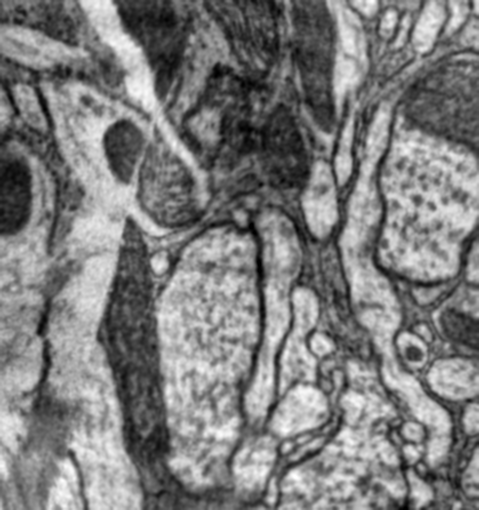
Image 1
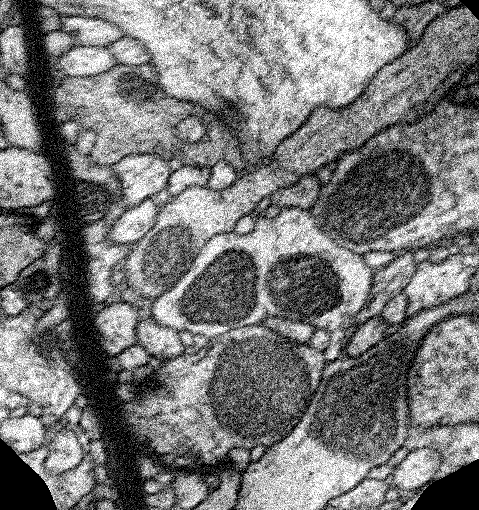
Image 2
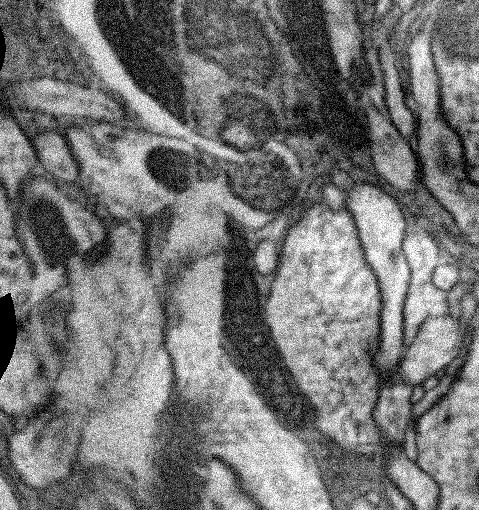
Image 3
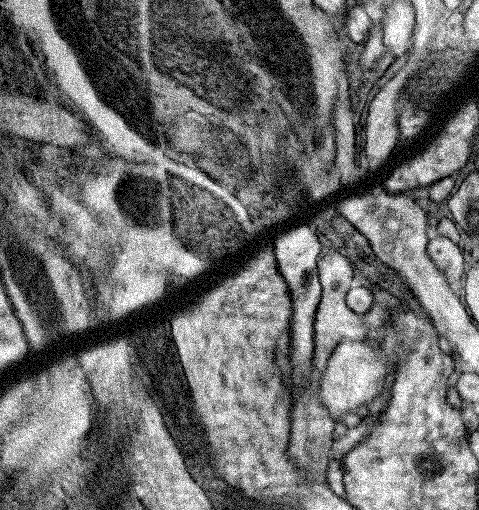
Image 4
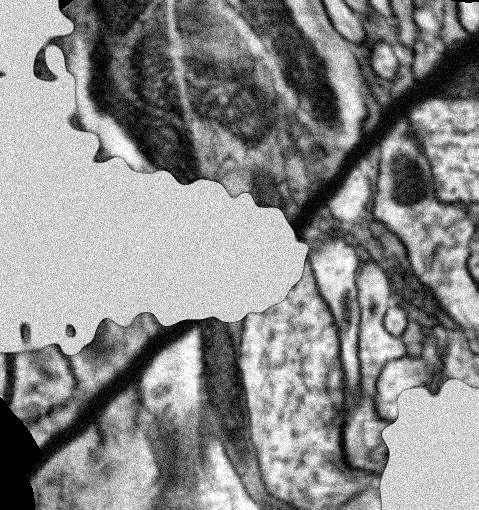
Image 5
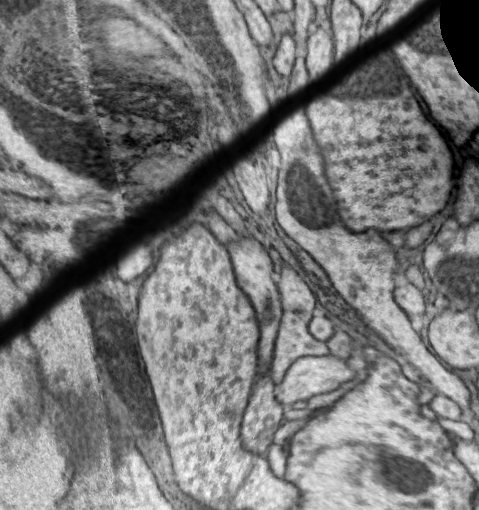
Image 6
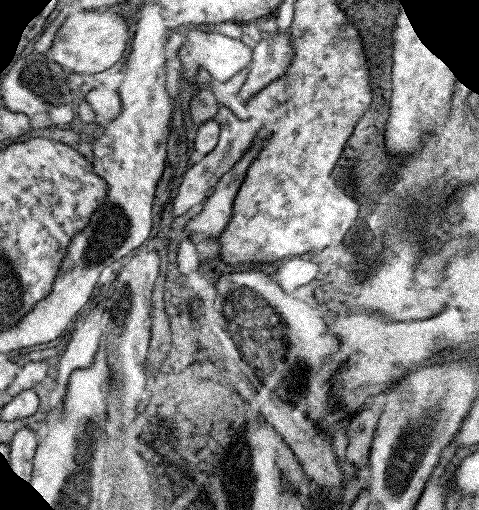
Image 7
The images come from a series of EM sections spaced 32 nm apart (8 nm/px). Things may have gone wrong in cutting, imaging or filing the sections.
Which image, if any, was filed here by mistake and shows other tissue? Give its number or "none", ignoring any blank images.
2

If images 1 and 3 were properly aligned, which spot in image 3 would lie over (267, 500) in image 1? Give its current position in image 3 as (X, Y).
(408, 454)

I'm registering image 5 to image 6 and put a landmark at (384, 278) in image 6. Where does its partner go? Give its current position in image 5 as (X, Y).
(462, 245)

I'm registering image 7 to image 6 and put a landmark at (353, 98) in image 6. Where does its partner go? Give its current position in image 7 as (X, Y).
(12, 266)

